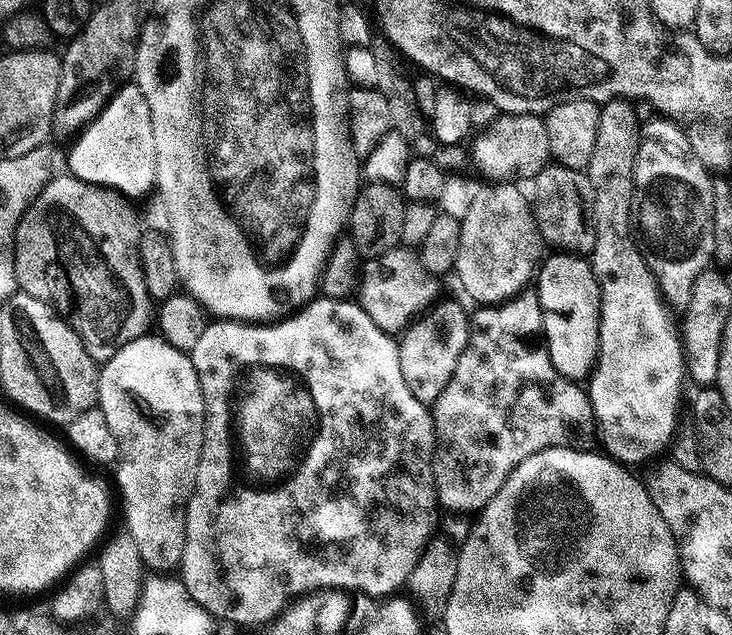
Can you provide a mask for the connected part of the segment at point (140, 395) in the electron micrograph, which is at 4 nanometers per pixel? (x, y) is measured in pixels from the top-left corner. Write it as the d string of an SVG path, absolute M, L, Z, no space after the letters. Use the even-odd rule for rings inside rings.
M145 334L134 338L134 342L126 342L126 346L122 346L122 350L118 350L118 354L114 354L114 358L103 361L100 368L100 385L98 386L98 407L102 410L102 414L106 414L106 423L110 425L110 430L114 430L114 434L118 438L120 458L114 465L114 471L116 471L116 484L120 487L120 496L124 499L124 520L128 523L125 524L126 530L132 535L134 542L138 542L138 554L143 564L152 562L152 568L166 564L174 548L184 548L184 523L188 514L188 499L192 497L192 487L196 484L200 455L204 445L204 399L202 398L202 386L198 382L198 374L194 370L191 355L188 352L175 349L159 334Z

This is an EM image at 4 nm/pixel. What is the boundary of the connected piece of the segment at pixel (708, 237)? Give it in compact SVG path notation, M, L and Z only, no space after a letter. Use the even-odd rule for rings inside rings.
M651 118L642 124L641 142L634 162L632 175L632 222L634 239L646 266L654 274L660 293L673 309L683 310L690 302L690 289L694 278L702 274L712 263L714 250L714 194L712 193L713 173L690 150L684 131L667 118Z

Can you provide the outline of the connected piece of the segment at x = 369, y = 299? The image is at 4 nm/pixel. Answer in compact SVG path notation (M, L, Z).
M397 246L386 254L363 261L358 285L358 303L374 318L384 332L399 334L420 315L436 303L441 281L422 266L419 255L411 247Z

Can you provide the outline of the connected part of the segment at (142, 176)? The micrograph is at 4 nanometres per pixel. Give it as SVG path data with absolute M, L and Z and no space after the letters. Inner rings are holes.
M134 82L121 83L101 111L75 134L72 141L68 148L67 171L80 183L111 190L121 197L144 196L156 188L156 151L150 106L146 106L146 98Z

